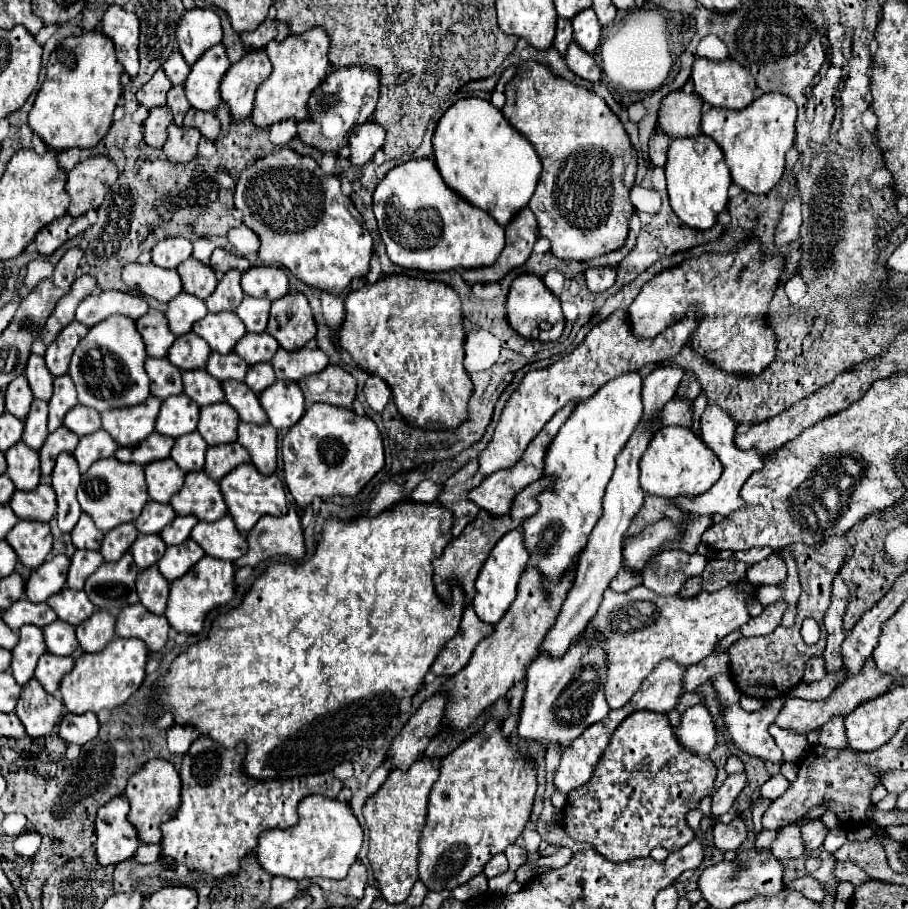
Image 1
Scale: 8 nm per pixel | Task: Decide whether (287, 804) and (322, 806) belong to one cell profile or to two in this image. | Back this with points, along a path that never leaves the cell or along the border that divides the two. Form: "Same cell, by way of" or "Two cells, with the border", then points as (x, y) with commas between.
Two cells, with the border (256, 851), (258, 838), (261, 833), (271, 829), (289, 828), (299, 822), (298, 806), (301, 799), (316, 794), (337, 798)

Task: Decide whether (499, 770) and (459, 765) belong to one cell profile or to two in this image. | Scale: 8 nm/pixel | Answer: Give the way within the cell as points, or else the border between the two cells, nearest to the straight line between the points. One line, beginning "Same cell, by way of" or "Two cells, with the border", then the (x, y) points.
Same cell, by way of (490, 755)

